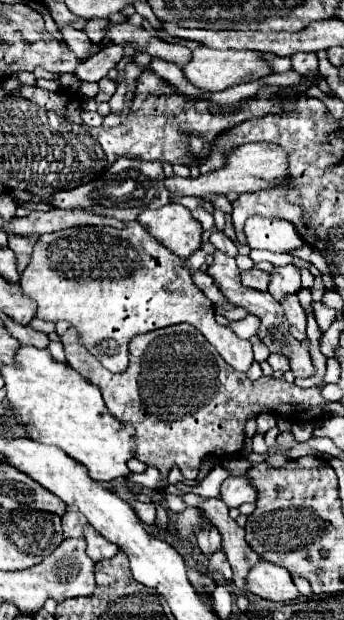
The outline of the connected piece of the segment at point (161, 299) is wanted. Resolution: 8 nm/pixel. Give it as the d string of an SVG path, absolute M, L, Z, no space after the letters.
M128 223L126 229L72 227L40 235L40 239L34 245L32 261L22 273L20 287L24 289L26 297L38 303L38 319L54 323L72 323L80 331L86 349L112 373L122 373L128 367L126 349L132 337L176 323L194 325L216 347L216 351L228 365L244 373L250 369L254 361L250 341L238 339L232 329L216 323L212 301L192 281L192 272L197 271L205 263L206 256L205 251L198 250L189 258L180 259L178 255L170 253L164 245L154 241L154 237L150 237L150 233L146 233L146 229L142 229L142 225L138 223Z

